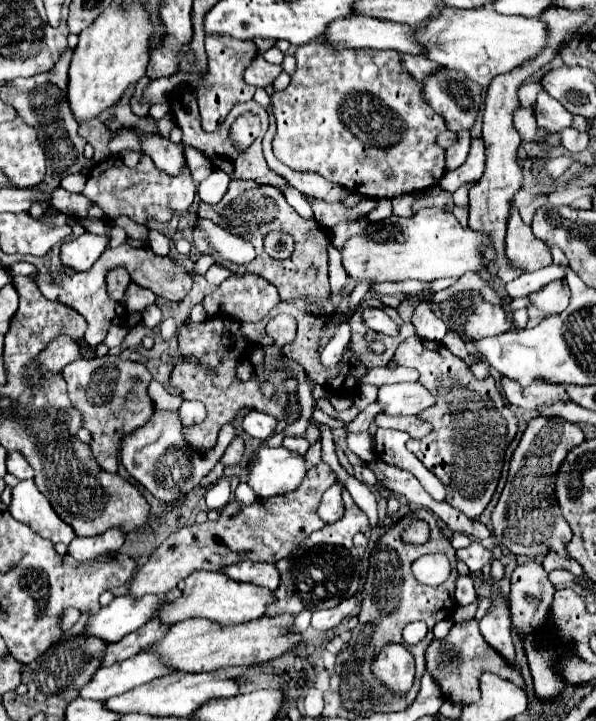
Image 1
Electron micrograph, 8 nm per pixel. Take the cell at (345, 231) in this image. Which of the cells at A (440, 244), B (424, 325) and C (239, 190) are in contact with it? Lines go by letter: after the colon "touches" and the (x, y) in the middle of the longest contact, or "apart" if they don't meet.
A: touches (354, 234)
B: apart
C: touches (328, 236)

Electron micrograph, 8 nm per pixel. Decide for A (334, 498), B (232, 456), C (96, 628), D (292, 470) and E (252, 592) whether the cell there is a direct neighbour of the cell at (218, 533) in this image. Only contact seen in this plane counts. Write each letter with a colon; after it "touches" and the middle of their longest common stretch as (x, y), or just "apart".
A: touches (321, 500)
B: apart
C: touches (144, 595)
D: touches (287, 492)
E: touches (204, 570)

